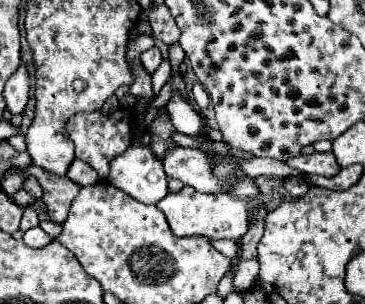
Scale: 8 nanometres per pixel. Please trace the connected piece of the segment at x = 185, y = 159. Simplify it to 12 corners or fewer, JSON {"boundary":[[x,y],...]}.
{"boundary":[[175,147],[165,155],[167,177],[199,193],[227,193],[213,161],[199,149]]}

